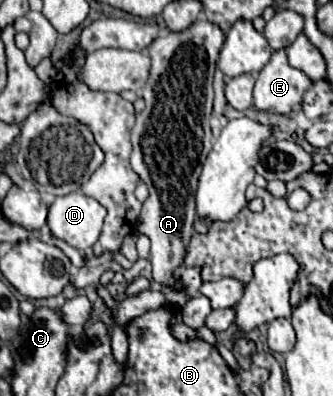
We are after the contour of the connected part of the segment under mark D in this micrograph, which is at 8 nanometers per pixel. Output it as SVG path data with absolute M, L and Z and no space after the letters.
M67 193L55 197L49 207L47 225L53 237L67 241L71 247L85 251L99 239L107 211L99 201L83 193Z

